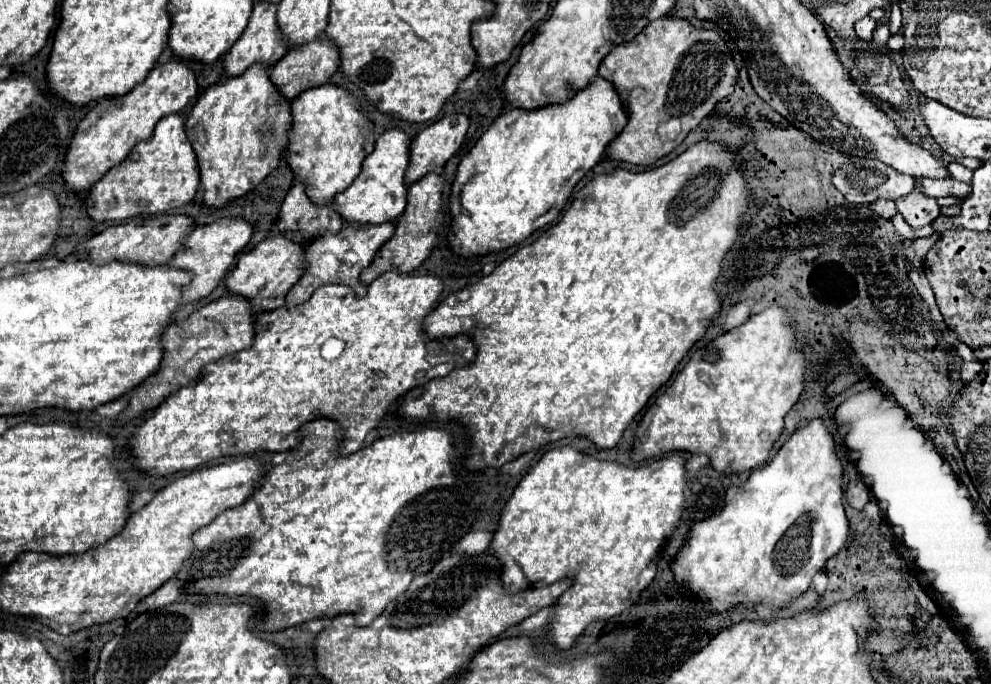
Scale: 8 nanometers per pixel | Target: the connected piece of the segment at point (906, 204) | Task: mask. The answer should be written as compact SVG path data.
M916 187L916 193L910 193L910 195L904 195L904 199L898 199L896 207L898 207L898 213L902 213L902 217L912 229L930 225L940 215L940 207L936 199L924 197L922 193L918 193L918 187Z

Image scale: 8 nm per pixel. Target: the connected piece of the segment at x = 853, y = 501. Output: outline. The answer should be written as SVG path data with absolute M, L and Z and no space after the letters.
M852 479L848 483L848 487L846 487L846 501L854 509L862 509L870 501L868 487L862 483L862 479Z

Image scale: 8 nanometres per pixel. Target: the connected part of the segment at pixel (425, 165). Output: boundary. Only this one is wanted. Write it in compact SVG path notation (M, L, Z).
M448 115L428 125L412 139L412 163L408 165L408 185L428 173L440 173L446 161L460 149L468 131L464 115Z

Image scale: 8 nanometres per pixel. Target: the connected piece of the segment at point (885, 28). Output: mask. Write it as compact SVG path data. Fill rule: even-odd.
M889 21L876 27L873 39L879 47L884 47L890 37Z

